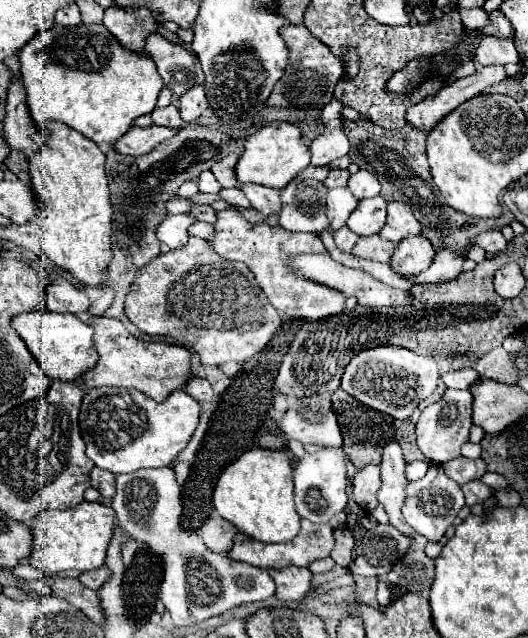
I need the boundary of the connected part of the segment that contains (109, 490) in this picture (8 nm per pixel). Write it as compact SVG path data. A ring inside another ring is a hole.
M95 466L89 472L89 476L91 476L91 486L101 492L101 498L109 500L109 498L115 496L115 474L111 474L111 472L101 470L101 468Z

